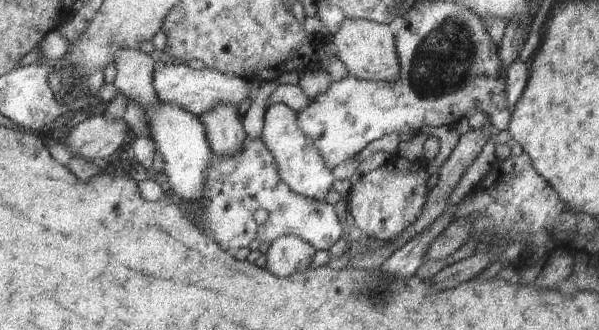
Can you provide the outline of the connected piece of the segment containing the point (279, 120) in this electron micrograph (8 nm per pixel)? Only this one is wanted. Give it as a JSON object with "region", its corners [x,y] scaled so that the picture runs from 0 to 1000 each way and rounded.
{"region":[[[471,312],[449,321],[441,345],[436,418],[462,482],[469,539],[489,582],[528,609],[541,609],[546,600],[546,582],[553,576],[559,533],[526,427],[501,385],[496,336]]]}

